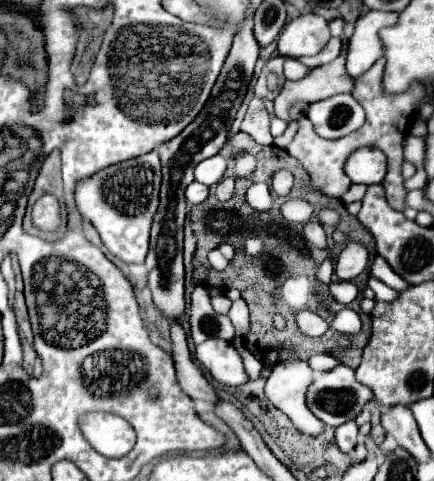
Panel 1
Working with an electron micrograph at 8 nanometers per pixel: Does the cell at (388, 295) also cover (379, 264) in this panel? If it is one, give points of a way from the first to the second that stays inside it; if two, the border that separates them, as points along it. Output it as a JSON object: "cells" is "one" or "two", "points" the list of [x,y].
{"cells":"two","points":[[369,275],[373,275],[376,279],[380,279],[382,283],[388,285],[388,287],[399,292]]}

